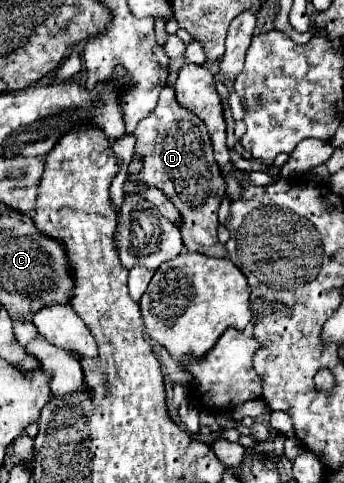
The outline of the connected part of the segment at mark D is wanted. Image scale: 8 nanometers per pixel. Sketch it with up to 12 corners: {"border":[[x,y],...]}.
{"border":[[173,87],[135,129],[139,181],[181,215],[189,251],[217,239],[225,179],[201,119]]}

